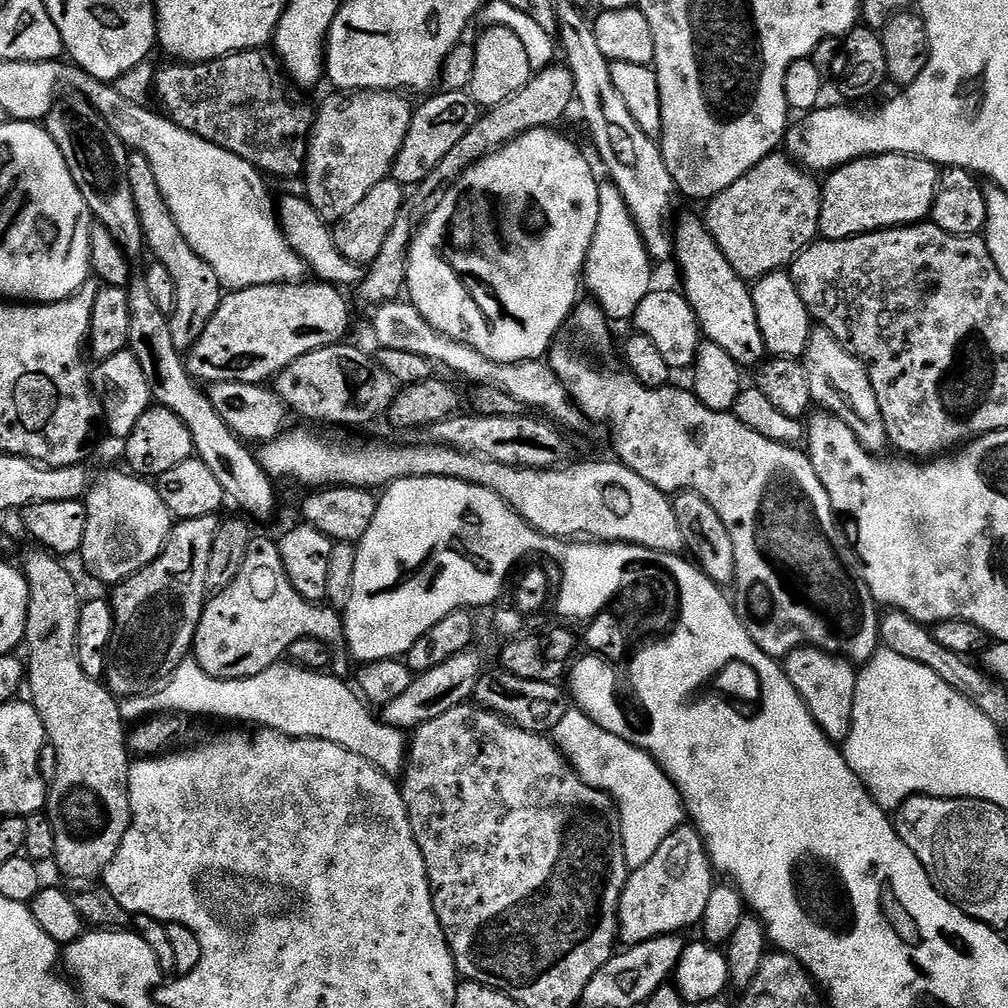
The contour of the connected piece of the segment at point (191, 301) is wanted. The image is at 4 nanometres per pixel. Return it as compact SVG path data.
M133 151L128 158L127 170L128 184L133 192L134 206L137 207L138 216L141 219L141 228L144 230L144 244L149 248L159 263L164 264L175 286L175 310L170 314L170 328L175 336L183 336L180 346L183 351L191 351L196 343L197 331L194 324L198 312L202 306L202 298L207 294L212 284L212 272L205 260L196 256L196 252L190 240L184 236L184 232L178 228L174 214L167 206L167 202L158 188L158 178L154 178L154 172L148 157L144 153Z

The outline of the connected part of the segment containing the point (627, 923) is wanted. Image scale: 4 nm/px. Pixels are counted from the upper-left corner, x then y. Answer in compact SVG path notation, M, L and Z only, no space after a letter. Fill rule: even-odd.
M695 827L692 828L675 828L662 846L658 846L654 858L629 875L620 899L622 927L619 939L625 945L641 944L655 936L684 930L680 928L698 924L706 914L706 902L710 902L710 894L718 887L718 879L712 873L705 837Z

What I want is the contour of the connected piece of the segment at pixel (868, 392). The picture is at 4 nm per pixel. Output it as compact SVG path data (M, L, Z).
M815 327L807 342L806 354L809 364L810 393L815 401L830 395L835 389L849 402L857 418L870 428L882 428L883 416L878 402L877 392L874 390L871 371L855 353L845 349L846 346L834 338L827 327Z

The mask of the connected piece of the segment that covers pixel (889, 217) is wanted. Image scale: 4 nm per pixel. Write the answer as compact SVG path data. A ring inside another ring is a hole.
M882 152L841 164L829 176L822 184L820 230L829 240L845 240L863 232L927 221L940 193L942 172L927 156Z

